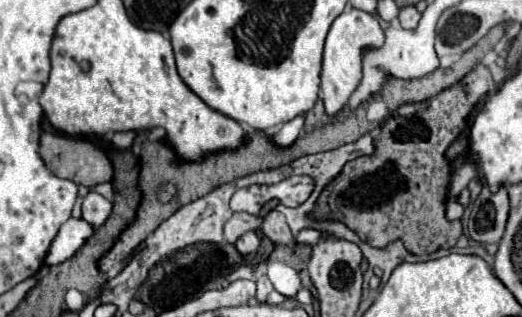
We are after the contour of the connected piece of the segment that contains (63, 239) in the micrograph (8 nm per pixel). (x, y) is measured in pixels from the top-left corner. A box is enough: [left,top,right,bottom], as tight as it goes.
[45,219,93,265]

